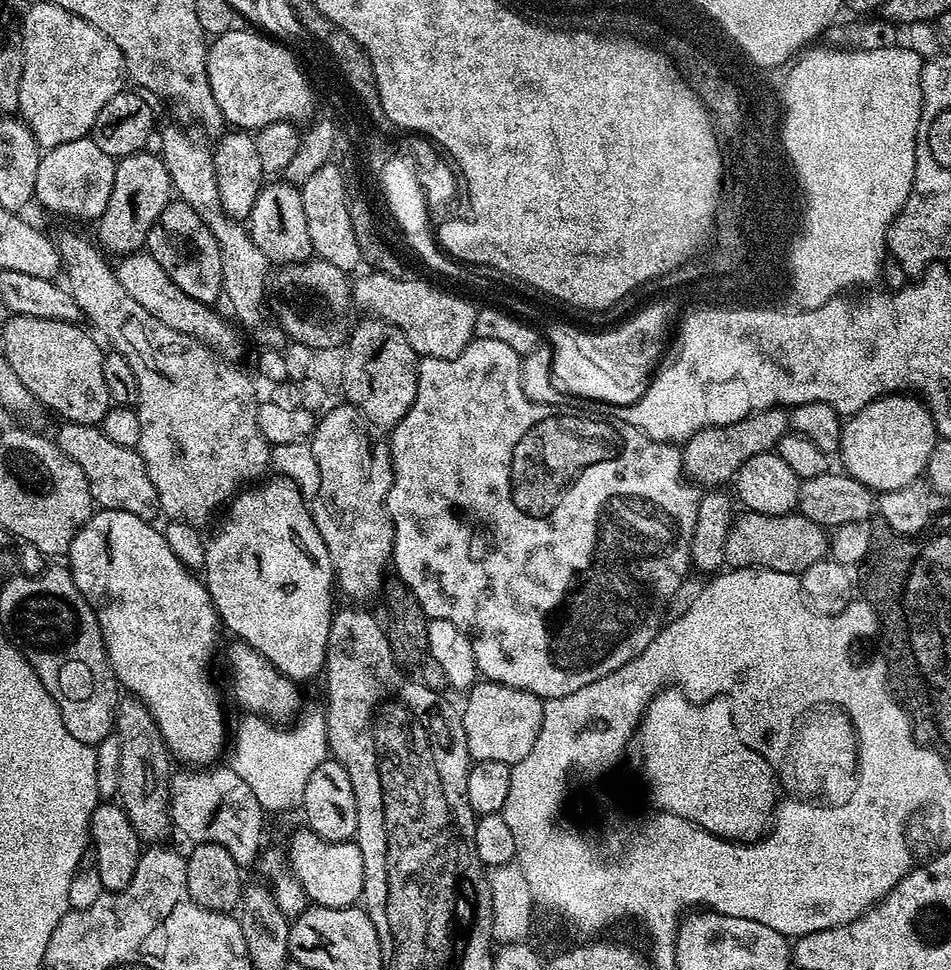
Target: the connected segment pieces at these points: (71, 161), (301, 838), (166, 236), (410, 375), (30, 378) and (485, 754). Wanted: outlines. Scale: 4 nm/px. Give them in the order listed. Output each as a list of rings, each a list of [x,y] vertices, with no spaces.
[[[85,138],[74,142],[62,142],[62,146],[47,149],[38,162],[35,199],[42,207],[57,212],[60,216],[73,216],[76,220],[99,221],[100,215],[106,210],[106,202],[110,202],[110,190],[114,190],[116,177],[116,160],[110,154],[98,150],[98,146]]]
[[[307,830],[296,832],[292,841],[286,844],[286,859],[288,867],[296,881],[302,886],[302,890],[308,895],[313,905],[321,904],[327,908],[350,908],[363,897],[364,894],[364,867],[362,866],[362,854],[356,843],[343,840],[342,842],[330,842],[323,840],[318,834]]]
[[[176,198],[160,211],[155,226],[148,232],[146,251],[166,270],[166,274],[190,298],[198,298],[203,304],[212,304],[221,299],[223,276],[220,247],[210,234],[210,226],[198,218],[192,207]]]
[[[367,319],[351,329],[343,349],[344,365],[340,368],[340,376],[344,379],[342,392],[347,403],[353,404],[373,428],[391,430],[408,413],[416,397],[418,353],[398,326],[385,320]]]
[[[15,314],[7,318],[2,354],[10,362],[14,374],[18,374],[20,384],[26,386],[35,401],[41,400],[57,412],[61,421],[99,425],[112,399],[106,390],[106,374],[102,374],[105,353],[100,352],[95,338],[83,332],[79,323]]]
[[[481,679],[467,689],[462,704],[462,719],[466,746],[473,761],[489,760],[506,765],[517,764],[530,750],[534,750],[534,738],[542,730],[544,700],[513,684],[496,684],[492,680]]]

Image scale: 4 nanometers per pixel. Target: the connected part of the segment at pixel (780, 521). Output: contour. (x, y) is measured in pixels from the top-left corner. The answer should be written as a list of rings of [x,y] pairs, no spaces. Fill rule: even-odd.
[[[745,511],[743,515],[737,515],[733,519],[732,527],[728,530],[724,546],[724,564],[729,569],[754,568],[769,572],[801,574],[808,567],[829,555],[829,533],[818,522],[810,522],[810,518],[800,515],[799,511],[788,512],[784,516],[750,511]]]

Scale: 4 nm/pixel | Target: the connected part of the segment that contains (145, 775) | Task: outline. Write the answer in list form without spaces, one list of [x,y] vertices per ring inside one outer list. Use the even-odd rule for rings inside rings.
[[[125,695],[117,703],[114,735],[118,738],[118,746],[122,746],[122,762],[118,766],[118,803],[126,810],[141,841],[163,841],[160,839],[174,824],[170,815],[170,753],[150,710],[137,696]]]

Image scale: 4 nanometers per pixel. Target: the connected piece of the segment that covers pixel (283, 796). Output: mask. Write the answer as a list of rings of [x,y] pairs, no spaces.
[[[306,708],[295,722],[287,726],[255,714],[244,714],[241,717],[236,728],[234,724],[234,735],[230,740],[230,766],[238,778],[250,786],[254,798],[258,798],[265,813],[299,809],[304,803],[306,782],[310,774],[314,774],[314,770],[322,766],[322,762],[330,756],[325,713]]]

